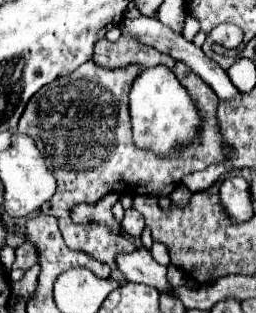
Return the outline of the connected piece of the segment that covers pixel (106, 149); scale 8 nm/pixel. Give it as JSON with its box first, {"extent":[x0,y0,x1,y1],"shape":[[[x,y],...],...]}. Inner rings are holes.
{"extent":[17,61,227,285],"shape":[[[93,61],[77,67],[69,77],[61,77],[33,95],[33,101],[25,107],[17,133],[31,135],[35,145],[43,153],[49,171],[57,179],[57,191],[41,207],[43,213],[59,217],[59,230],[67,247],[79,249],[95,257],[97,261],[111,267],[111,279],[119,285],[127,285],[125,277],[117,269],[117,253],[131,253],[137,247],[123,235],[115,235],[109,227],[100,223],[75,225],[69,219],[69,211],[77,203],[93,203],[107,193],[125,193],[125,195],[171,195],[179,187],[181,179],[189,173],[207,169],[209,165],[219,165],[227,161],[227,147],[217,125],[217,101],[219,97],[205,85],[185,63],[177,63],[173,73],[187,87],[197,105],[203,105],[203,117],[209,115],[209,127],[203,125],[203,137],[185,147],[177,157],[159,159],[155,153],[141,151],[133,145],[131,123],[129,123],[129,87],[141,67],[127,69],[101,69]]]}

